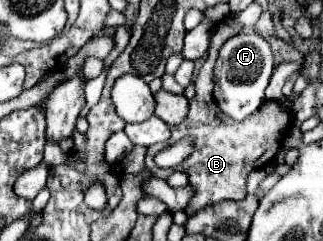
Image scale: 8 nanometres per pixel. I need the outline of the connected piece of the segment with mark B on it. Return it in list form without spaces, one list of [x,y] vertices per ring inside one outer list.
[[[222,21],[216,25],[214,37],[212,37],[212,43],[208,49],[208,57],[194,83],[196,97],[190,101],[188,117],[180,125],[172,127],[172,137],[170,137],[172,143],[178,139],[184,139],[184,137],[194,137],[194,151],[184,159],[184,165],[180,167],[184,173],[188,173],[190,185],[196,187],[196,195],[192,197],[190,205],[186,207],[186,215],[194,215],[198,209],[202,209],[210,203],[218,203],[224,199],[238,201],[238,199],[246,197],[246,179],[248,179],[250,171],[262,169],[268,163],[272,163],[274,155],[282,147],[284,133],[292,123],[290,113],[282,113],[278,109],[276,101],[262,103],[262,107],[244,121],[234,121],[234,119],[222,115],[222,111],[218,109],[218,105],[212,97],[214,63],[218,59],[218,51],[224,45],[224,41],[230,39],[232,35],[236,35],[238,31],[240,31],[240,27],[234,27],[228,21]]]

